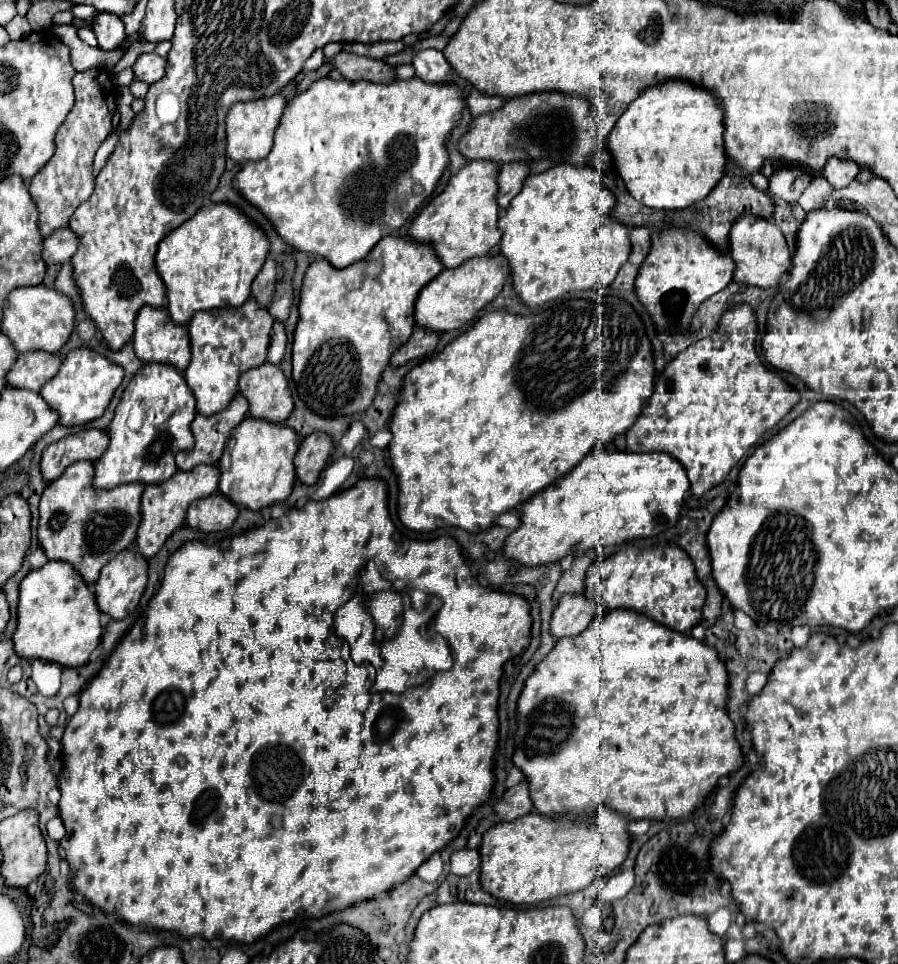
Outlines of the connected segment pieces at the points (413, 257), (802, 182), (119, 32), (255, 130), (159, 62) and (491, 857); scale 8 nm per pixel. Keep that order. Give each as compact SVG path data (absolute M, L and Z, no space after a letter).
M394 236L380 240L364 260L358 260L348 268L338 270L324 258L308 266L300 290L298 324L292 342L292 380L298 388L300 400L312 412L324 418L336 418L364 412L372 404L380 374L396 352L394 344L404 344L412 334L414 302L420 290L436 278L440 270L442 264L430 246L412 244L406 238Z
M784 166L784 168L778 168L772 178L770 178L770 186L768 190L782 198L784 202L790 202L790 204L796 204L796 200L800 198L800 194L806 190L806 186L810 184L810 178L812 174L804 172L802 168L796 168L796 166Z
M98 12L92 22L92 30L98 38L98 48L116 50L124 42L124 24L120 16L110 12Z
M282 94L258 98L252 102L236 102L226 116L226 156L240 164L266 158L272 148L272 136L280 122L284 106L286 106L286 98Z
M150 52L150 54L140 54L138 60L134 62L132 70L134 70L134 78L142 80L146 84L154 84L164 76L164 68L166 68L166 60L160 58L158 54Z
M598 808L596 810L596 822L592 824L578 824L570 818L552 818L552 816L540 816L536 812L530 812L526 816L520 816L512 822L498 822L496 826L488 828L482 836L480 844L480 886L496 896L498 900L510 902L510 904L538 904L544 900L550 900L560 894L572 894L578 890L584 890L592 884L598 876L608 876L614 872L628 856L630 846L630 834L628 834L628 820L620 818L610 808Z

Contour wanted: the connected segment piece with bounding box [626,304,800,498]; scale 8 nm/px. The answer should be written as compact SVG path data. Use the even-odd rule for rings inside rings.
M738 304L722 316L720 326L712 336L694 342L664 368L644 412L626 432L626 448L630 452L672 454L688 474L692 496L700 498L710 488L718 486L744 458L750 446L754 446L766 430L776 426L798 404L798 400L798 392L792 392L776 372L760 362L756 354L756 316L748 304Z

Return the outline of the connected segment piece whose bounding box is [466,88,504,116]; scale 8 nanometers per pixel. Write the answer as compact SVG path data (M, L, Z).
M470 88L470 94L468 94L468 106L470 106L470 112L472 116L478 116L482 112L492 112L494 108L502 106L504 100L502 98L492 98L492 96L484 96L480 90L476 88Z

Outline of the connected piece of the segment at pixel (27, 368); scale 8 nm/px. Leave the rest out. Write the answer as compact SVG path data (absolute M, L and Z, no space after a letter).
M42 350L18 354L16 364L12 364L12 368L8 370L6 384L38 392L50 378L56 376L60 364L62 364L60 356Z

